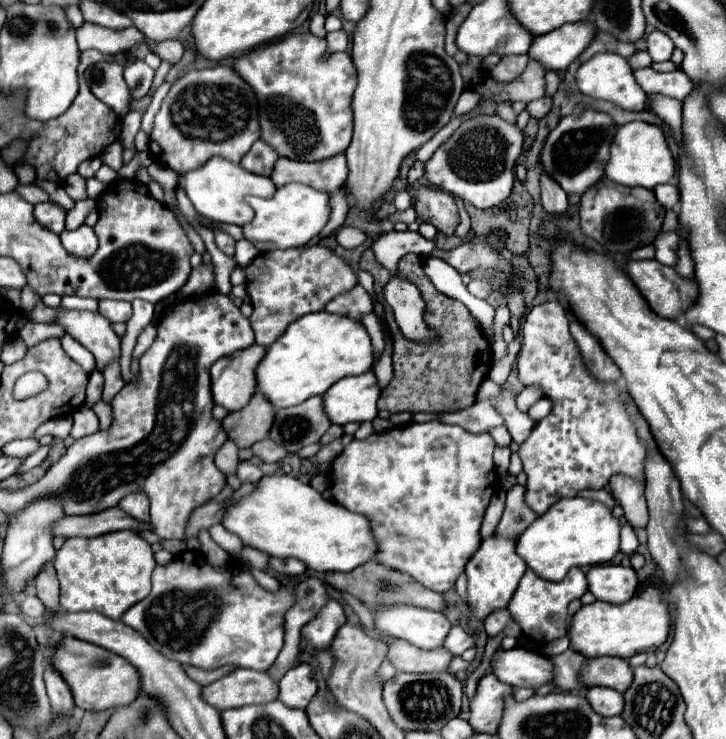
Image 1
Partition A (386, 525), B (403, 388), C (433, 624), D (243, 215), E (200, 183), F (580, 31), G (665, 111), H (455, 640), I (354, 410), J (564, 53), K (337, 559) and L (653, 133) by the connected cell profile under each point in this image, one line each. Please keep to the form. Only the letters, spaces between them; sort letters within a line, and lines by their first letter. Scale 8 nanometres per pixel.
A
B
C
D E
F J
G
H
I
K
L

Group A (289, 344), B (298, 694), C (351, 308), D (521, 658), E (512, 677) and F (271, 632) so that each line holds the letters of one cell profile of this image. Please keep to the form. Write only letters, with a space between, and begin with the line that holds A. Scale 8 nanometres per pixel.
A
B
C
D E
F

